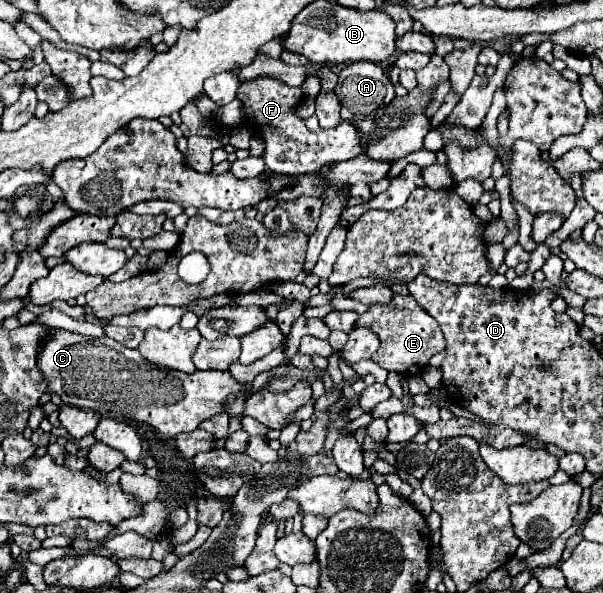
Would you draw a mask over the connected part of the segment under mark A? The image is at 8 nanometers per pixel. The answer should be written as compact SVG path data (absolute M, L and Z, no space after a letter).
M351 63L341 69L335 95L341 101L341 117L355 121L389 103L395 91L381 65Z

